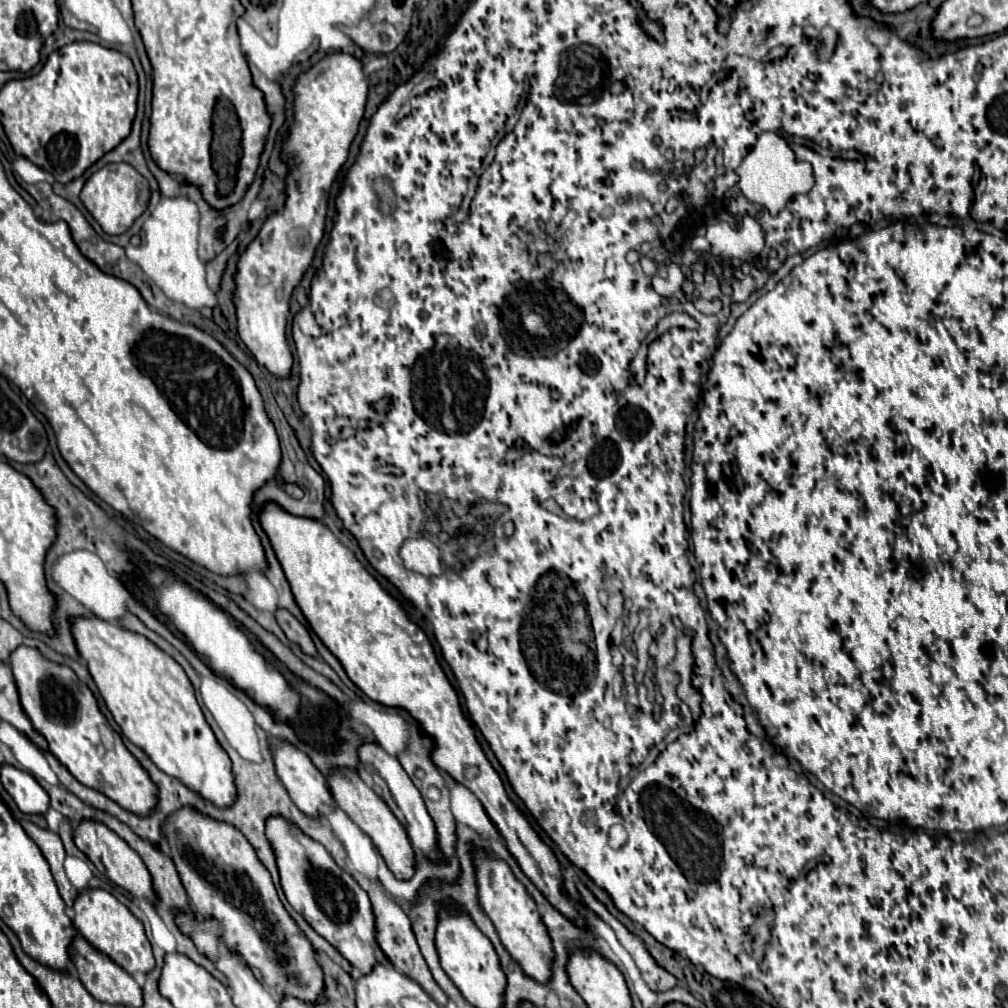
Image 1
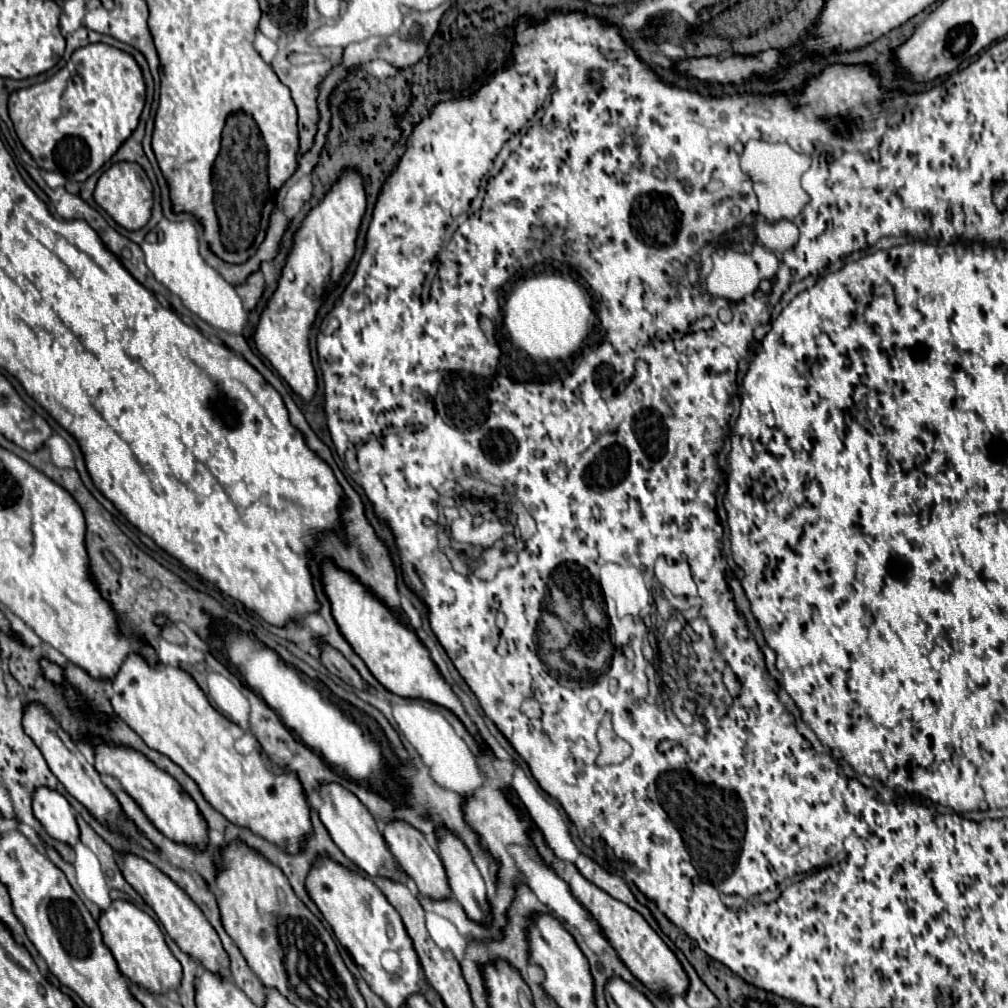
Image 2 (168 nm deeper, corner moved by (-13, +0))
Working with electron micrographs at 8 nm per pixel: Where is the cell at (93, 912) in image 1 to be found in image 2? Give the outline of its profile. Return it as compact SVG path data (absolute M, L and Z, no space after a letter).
M114 900L112 906L98 920L106 946L112 950L122 974L136 986L152 994L166 994L178 990L182 980L182 966L166 946L164 934L158 924L134 904L126 900Z

